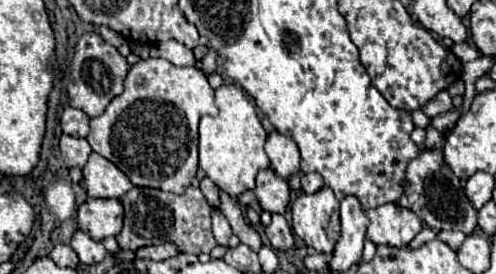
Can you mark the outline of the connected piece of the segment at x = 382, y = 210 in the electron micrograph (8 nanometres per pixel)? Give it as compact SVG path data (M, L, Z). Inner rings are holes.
M385 203L375 209L367 209L367 217L371 221L367 229L367 237L375 245L391 245L391 247L407 247L411 239L423 229L421 219L395 203Z

